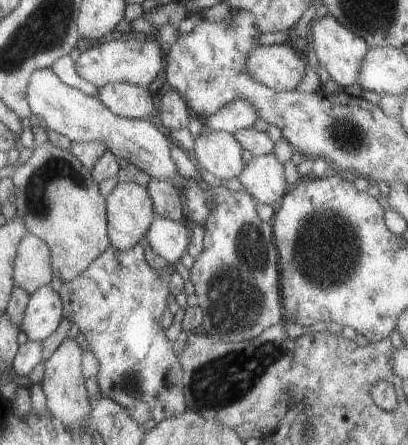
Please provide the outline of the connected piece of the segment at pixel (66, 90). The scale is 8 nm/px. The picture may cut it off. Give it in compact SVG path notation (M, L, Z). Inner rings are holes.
M52 68L39 69L32 74L27 86L27 102L31 105L32 114L37 116L47 131L56 131L71 142L101 140L109 146L111 152L127 162L133 162L152 179L171 180L182 191L189 184L189 180L181 176L172 158L171 139L156 120L119 116L96 96L85 94L79 88L64 83Z

